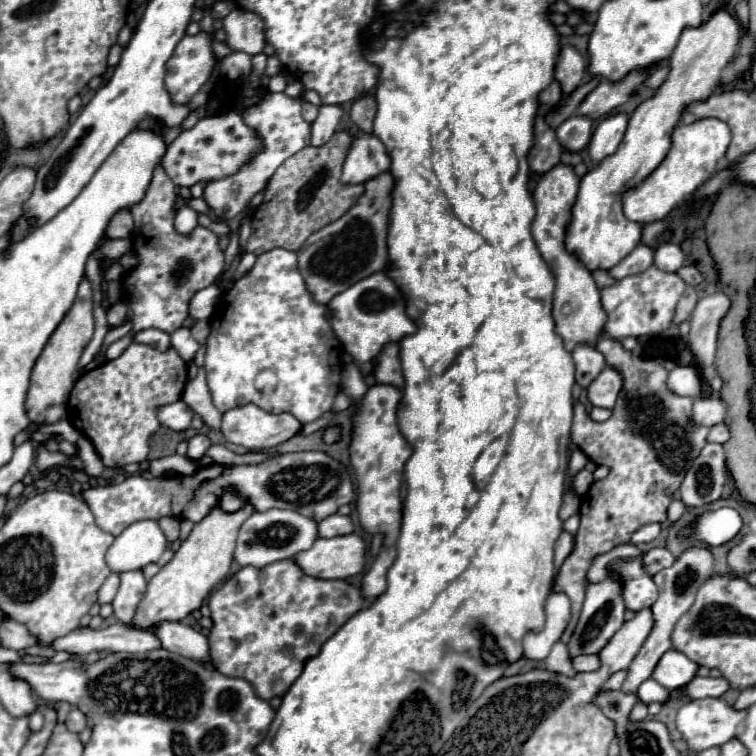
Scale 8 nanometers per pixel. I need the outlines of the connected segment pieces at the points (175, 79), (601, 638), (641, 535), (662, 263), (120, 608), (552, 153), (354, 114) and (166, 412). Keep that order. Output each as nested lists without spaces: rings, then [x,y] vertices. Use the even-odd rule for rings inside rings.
[[[200,31],[196,35],[186,35],[174,49],[172,57],[166,63],[167,74],[165,77],[165,86],[171,97],[171,100],[178,105],[188,105],[190,99],[208,83],[214,67],[216,67],[216,55],[212,49],[212,33]]]
[[[610,577],[594,585],[586,585],[586,601],[580,613],[580,621],[576,625],[576,631],[568,643],[570,655],[580,655],[580,653],[598,653],[610,637],[622,627],[624,623],[624,597],[622,597],[622,579],[620,577]]]
[[[660,523],[644,525],[644,527],[640,527],[640,529],[632,535],[632,543],[636,543],[636,545],[640,545],[640,543],[650,543],[650,541],[654,541],[654,539],[660,535],[660,531],[662,531]]]
[[[660,243],[656,253],[654,253],[654,265],[660,271],[678,271],[680,267],[684,267],[686,263],[686,255],[682,253],[680,245],[676,243]]]
[[[126,571],[120,575],[120,587],[112,601],[112,609],[122,625],[134,627],[132,619],[146,589],[148,589],[148,581],[144,579],[142,571]]]
[[[538,115],[534,123],[534,147],[528,155],[530,169],[538,175],[546,173],[560,161],[562,147],[554,147],[554,129],[546,123],[544,115]]]
[[[362,97],[362,99],[354,101],[350,117],[360,127],[360,131],[364,131],[364,133],[372,131],[374,115],[376,115],[376,101],[374,101],[374,97]]]
[[[176,401],[158,409],[158,419],[164,427],[172,431],[188,431],[192,427],[192,409],[184,401]]]

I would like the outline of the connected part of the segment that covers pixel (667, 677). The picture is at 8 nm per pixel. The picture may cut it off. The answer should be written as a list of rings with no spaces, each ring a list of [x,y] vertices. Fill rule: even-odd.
[[[668,649],[662,655],[660,663],[656,663],[656,671],[652,671],[652,679],[656,679],[666,689],[676,689],[686,685],[694,677],[696,669],[698,665],[690,661],[686,655],[680,655],[680,651],[676,649]]]

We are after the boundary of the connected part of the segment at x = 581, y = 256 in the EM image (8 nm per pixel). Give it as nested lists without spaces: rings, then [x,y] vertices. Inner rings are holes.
[[[726,5],[716,9],[700,27],[686,27],[670,57],[670,73],[666,81],[650,99],[636,107],[618,151],[602,159],[580,179],[564,245],[588,271],[610,271],[640,243],[642,225],[624,219],[620,195],[624,195],[628,187],[636,187],[640,179],[646,179],[660,165],[660,159],[668,153],[668,143],[672,143],[672,131],[680,125],[684,107],[708,99],[714,89],[720,87],[722,71],[736,59],[742,33],[740,21],[726,9]]]

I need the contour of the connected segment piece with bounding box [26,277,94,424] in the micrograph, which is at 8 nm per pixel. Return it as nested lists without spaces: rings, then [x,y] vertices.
[[[88,277],[82,279],[78,287],[78,297],[74,299],[74,305],[66,313],[66,317],[60,321],[56,331],[50,335],[44,351],[36,359],[36,365],[32,369],[30,377],[30,389],[26,395],[26,415],[32,423],[58,423],[66,417],[66,395],[74,387],[74,371],[80,361],[82,351],[90,343],[94,335],[94,289]]]

